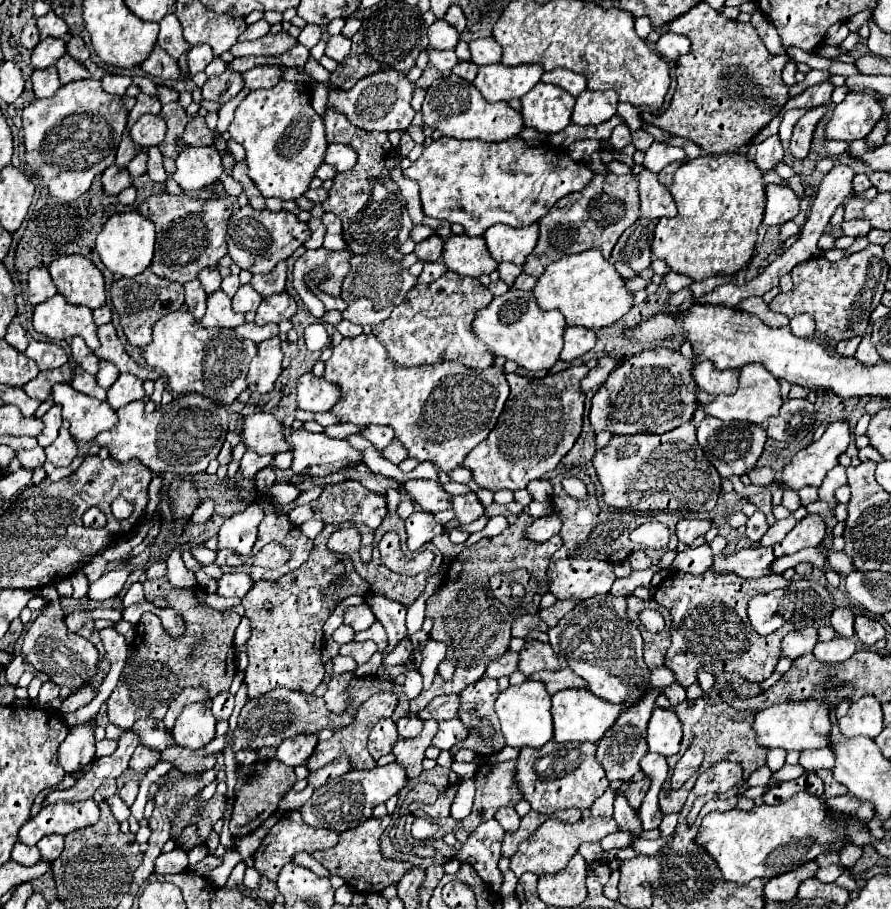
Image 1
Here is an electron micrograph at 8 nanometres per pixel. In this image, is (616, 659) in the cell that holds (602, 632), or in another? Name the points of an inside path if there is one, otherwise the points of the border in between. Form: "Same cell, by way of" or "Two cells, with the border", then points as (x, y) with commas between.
Same cell, by way of (612, 646)

